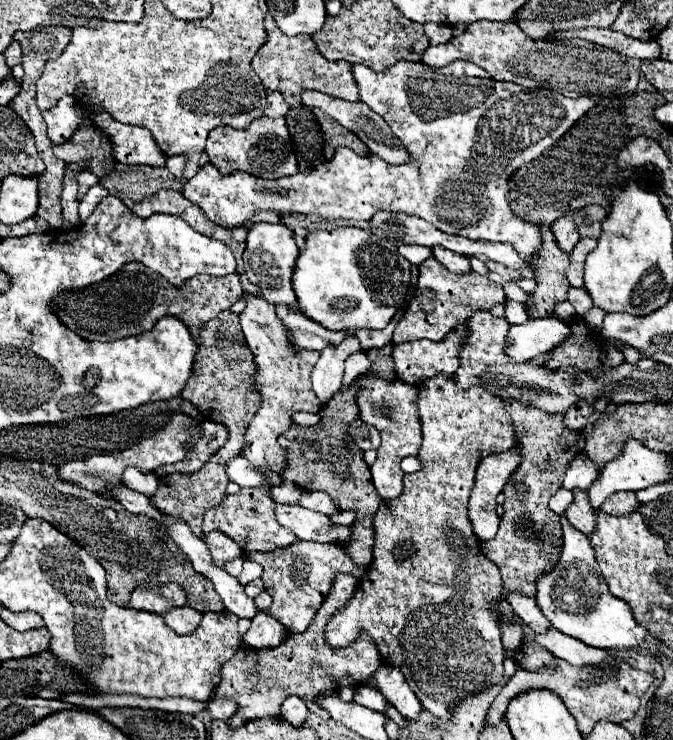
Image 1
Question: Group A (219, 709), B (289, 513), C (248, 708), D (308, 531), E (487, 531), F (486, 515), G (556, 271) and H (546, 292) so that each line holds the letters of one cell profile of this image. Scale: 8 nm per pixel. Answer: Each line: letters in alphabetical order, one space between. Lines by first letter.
A
B D
C
E F
G H

